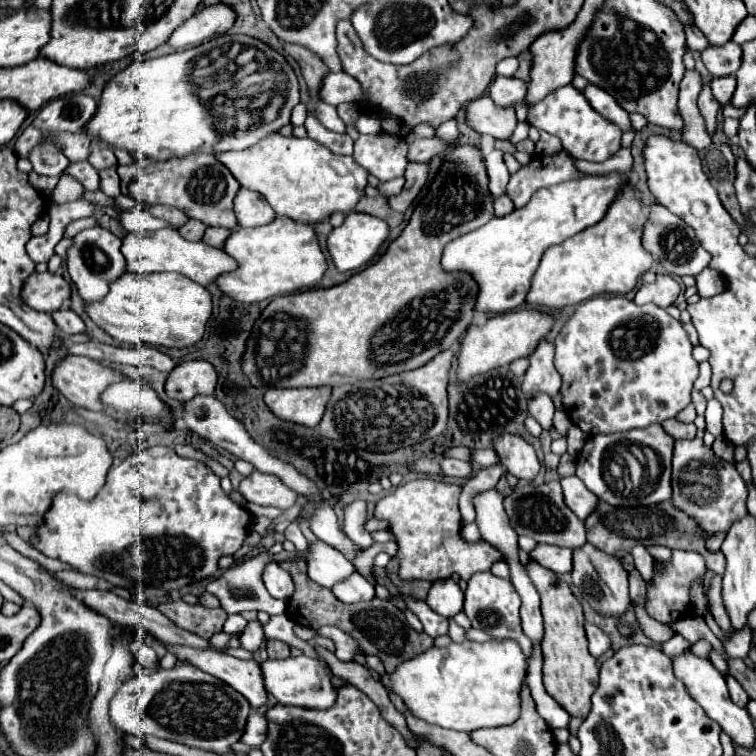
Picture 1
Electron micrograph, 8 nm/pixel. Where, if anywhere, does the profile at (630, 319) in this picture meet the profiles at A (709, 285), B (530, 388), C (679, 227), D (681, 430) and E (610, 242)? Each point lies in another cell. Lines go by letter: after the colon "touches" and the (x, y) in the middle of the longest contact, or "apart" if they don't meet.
A: apart
B: touches (557, 368)
C: apart
D: touches (667, 418)
E: touches (598, 295)

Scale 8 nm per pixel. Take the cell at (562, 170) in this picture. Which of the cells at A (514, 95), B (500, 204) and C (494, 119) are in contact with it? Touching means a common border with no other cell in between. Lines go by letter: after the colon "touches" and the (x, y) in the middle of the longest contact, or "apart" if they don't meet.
A: apart
B: touches (510, 199)
C: apart

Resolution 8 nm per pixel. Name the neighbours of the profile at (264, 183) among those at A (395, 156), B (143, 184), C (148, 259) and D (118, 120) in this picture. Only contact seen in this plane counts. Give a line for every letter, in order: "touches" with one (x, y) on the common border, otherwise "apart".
A: touches (360, 165)
B: touches (227, 169)
C: apart
D: touches (247, 148)

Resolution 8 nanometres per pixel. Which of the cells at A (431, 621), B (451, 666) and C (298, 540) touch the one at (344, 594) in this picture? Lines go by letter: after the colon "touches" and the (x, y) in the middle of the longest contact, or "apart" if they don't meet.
A: apart
B: apart
C: apart

